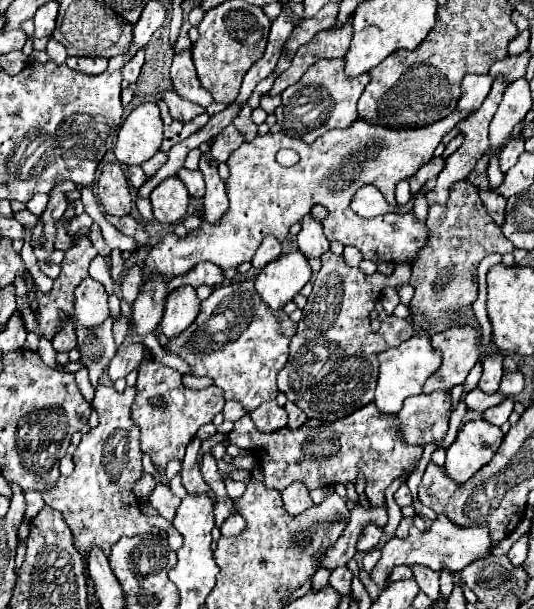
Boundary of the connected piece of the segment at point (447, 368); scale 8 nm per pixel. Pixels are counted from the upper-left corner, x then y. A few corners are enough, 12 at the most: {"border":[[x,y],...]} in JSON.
{"border":[[472,325],[432,337],[440,369],[424,393],[462,385],[480,359],[480,333]]}

